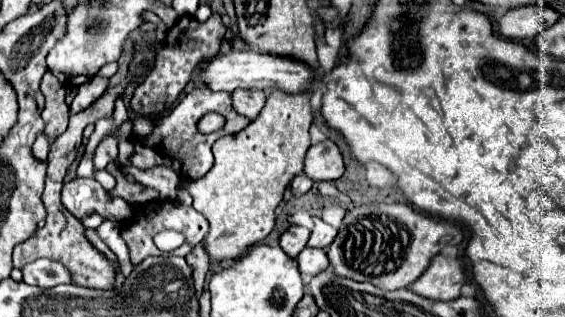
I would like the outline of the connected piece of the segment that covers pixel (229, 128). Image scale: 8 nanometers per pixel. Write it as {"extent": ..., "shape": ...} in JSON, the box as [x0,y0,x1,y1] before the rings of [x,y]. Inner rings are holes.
{"extent":[130,87,250,179],"shape":[[[198,87],[194,89],[192,93],[184,95],[178,105],[160,119],[160,125],[152,131],[150,137],[146,139],[136,139],[136,151],[134,155],[130,157],[132,165],[140,167],[140,169],[150,169],[150,167],[156,167],[156,165],[170,165],[178,175],[184,175],[184,177],[190,177],[190,179],[198,179],[200,175],[206,175],[212,167],[212,145],[216,139],[228,135],[228,133],[238,133],[242,131],[250,121],[242,115],[238,115],[232,107],[232,101],[230,101],[230,93],[212,93],[208,91],[206,87]],[[206,113],[220,113],[226,117],[226,123],[222,129],[214,131],[214,133],[198,133],[198,117],[206,115]]]}

